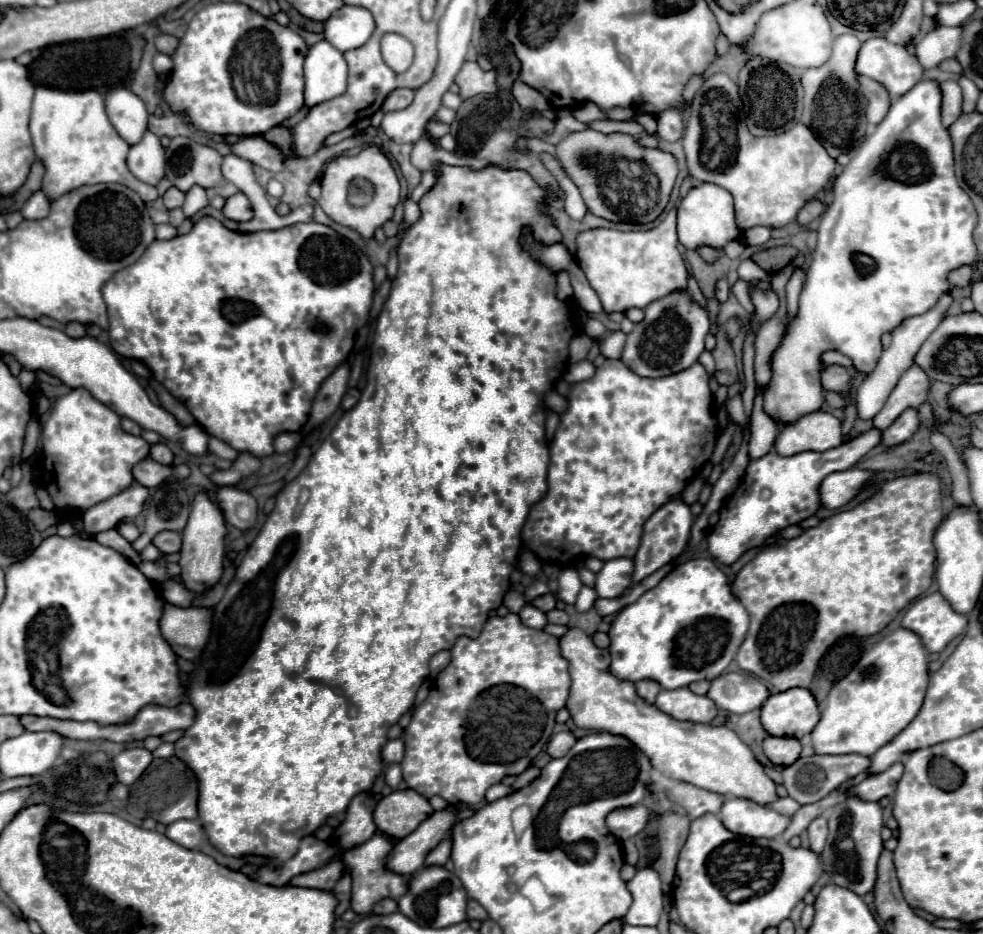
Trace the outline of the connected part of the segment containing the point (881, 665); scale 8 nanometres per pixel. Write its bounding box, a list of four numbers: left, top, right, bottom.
[810,627,928,755]

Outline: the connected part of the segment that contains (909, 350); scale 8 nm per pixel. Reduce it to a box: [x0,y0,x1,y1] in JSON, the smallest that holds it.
[856,293,952,419]

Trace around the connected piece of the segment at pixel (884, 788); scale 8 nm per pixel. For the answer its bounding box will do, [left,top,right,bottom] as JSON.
[852,763,904,801]

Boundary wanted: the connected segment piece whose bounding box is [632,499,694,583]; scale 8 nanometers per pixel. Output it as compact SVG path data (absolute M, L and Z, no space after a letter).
M674 499L668 501L666 505L662 505L644 525L644 533L642 533L642 543L634 555L634 573L632 579L634 583L642 581L644 577L652 575L656 569L660 569L662 565L670 563L674 557L678 557L690 537L690 527L692 527L694 519L690 513L690 507L686 503L682 503L682 499Z

